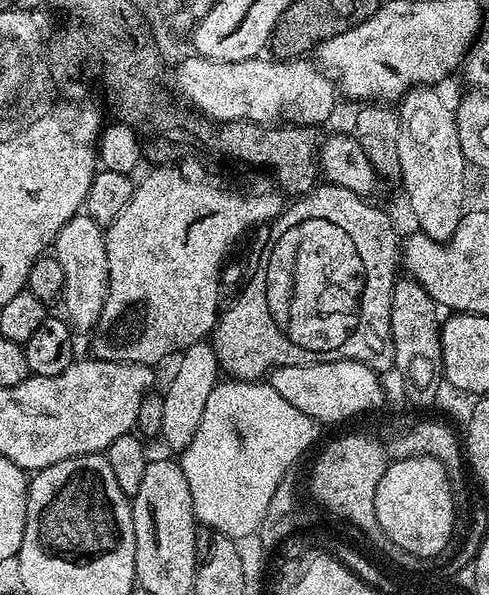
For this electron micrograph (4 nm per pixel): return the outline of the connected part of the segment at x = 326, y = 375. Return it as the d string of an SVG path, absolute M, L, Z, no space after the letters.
M342 358L339 362L318 362L308 366L278 366L269 375L269 384L277 396L282 396L284 400L289 400L305 416L315 419L316 423L323 422L343 422L346 418L355 418L358 414L363 414L366 410L375 410L383 402L383 386L379 383L380 375L372 370L370 366L360 362L350 362Z

